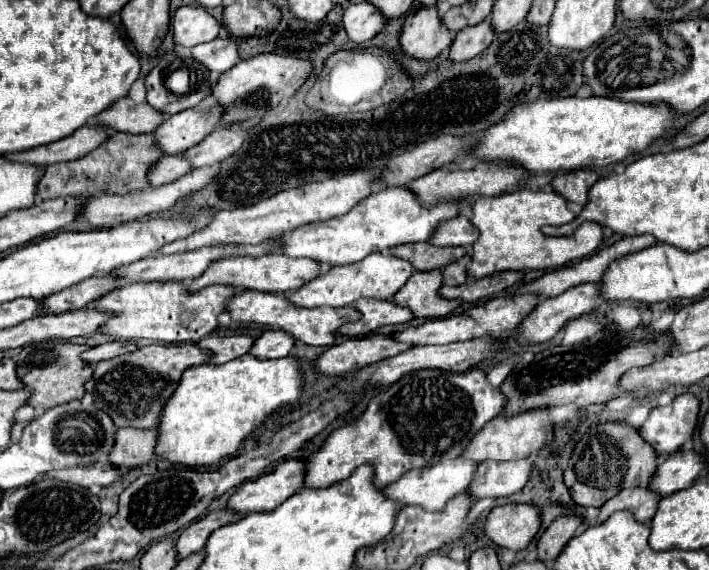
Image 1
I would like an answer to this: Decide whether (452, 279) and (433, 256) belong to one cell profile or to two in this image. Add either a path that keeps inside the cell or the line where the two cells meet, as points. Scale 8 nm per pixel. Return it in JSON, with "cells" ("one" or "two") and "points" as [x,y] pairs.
{"cells":"two","points":[[443,269],[445,268],[445,265],[456,263],[456,260],[460,260],[460,258],[463,258],[467,254],[467,251],[469,249]]}

